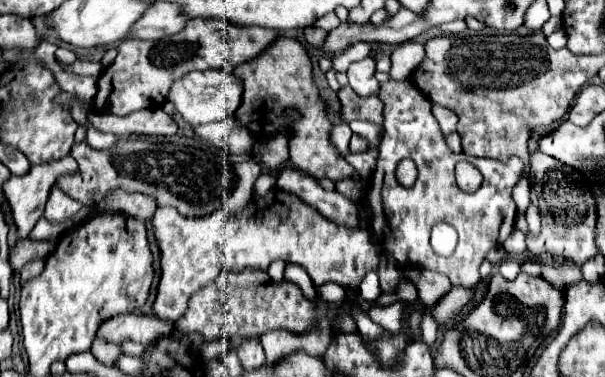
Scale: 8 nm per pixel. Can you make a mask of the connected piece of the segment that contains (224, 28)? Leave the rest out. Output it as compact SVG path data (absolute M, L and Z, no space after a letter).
M222 17L210 19L190 19L186 27L158 41L130 41L124 39L118 43L118 57L112 65L104 69L98 79L98 91L94 95L94 111L112 113L112 115L128 115L136 109L160 107L166 101L170 85L184 73L204 71L204 69L226 69L240 65L240 61L248 61L256 53L262 53L264 45L270 45L276 39L276 31L264 27L242 27L232 25Z

